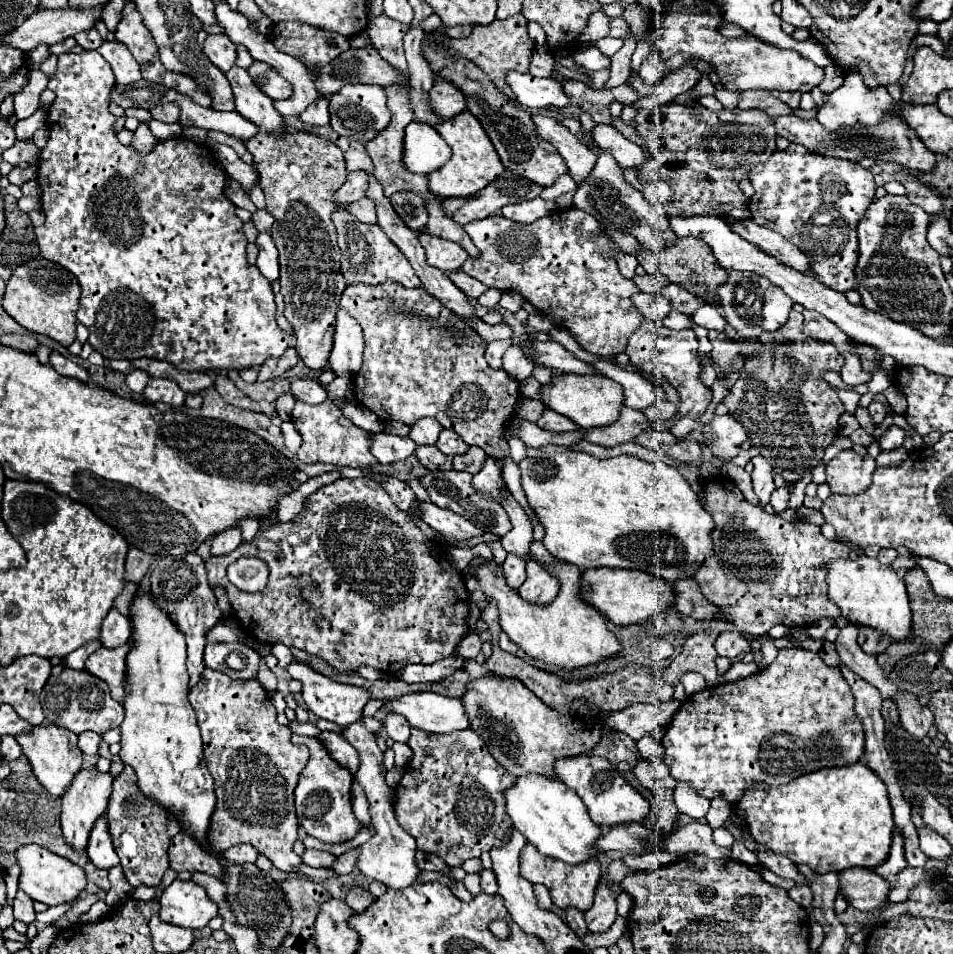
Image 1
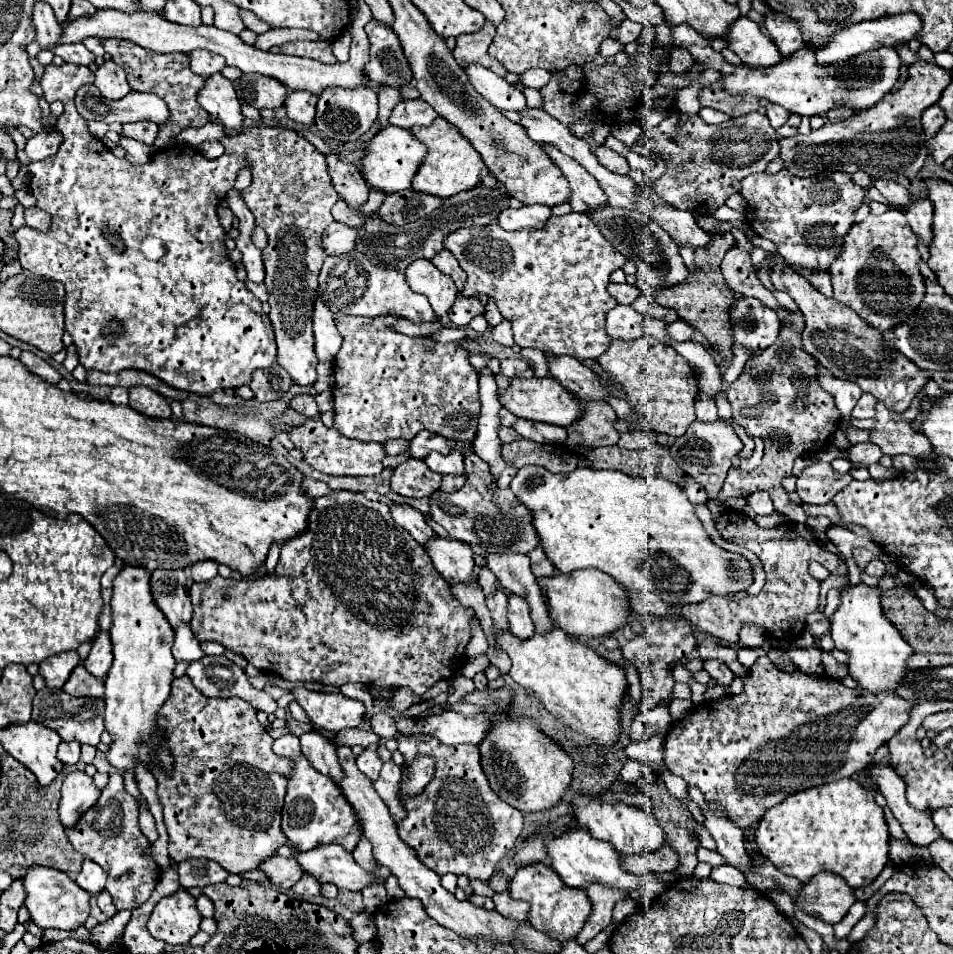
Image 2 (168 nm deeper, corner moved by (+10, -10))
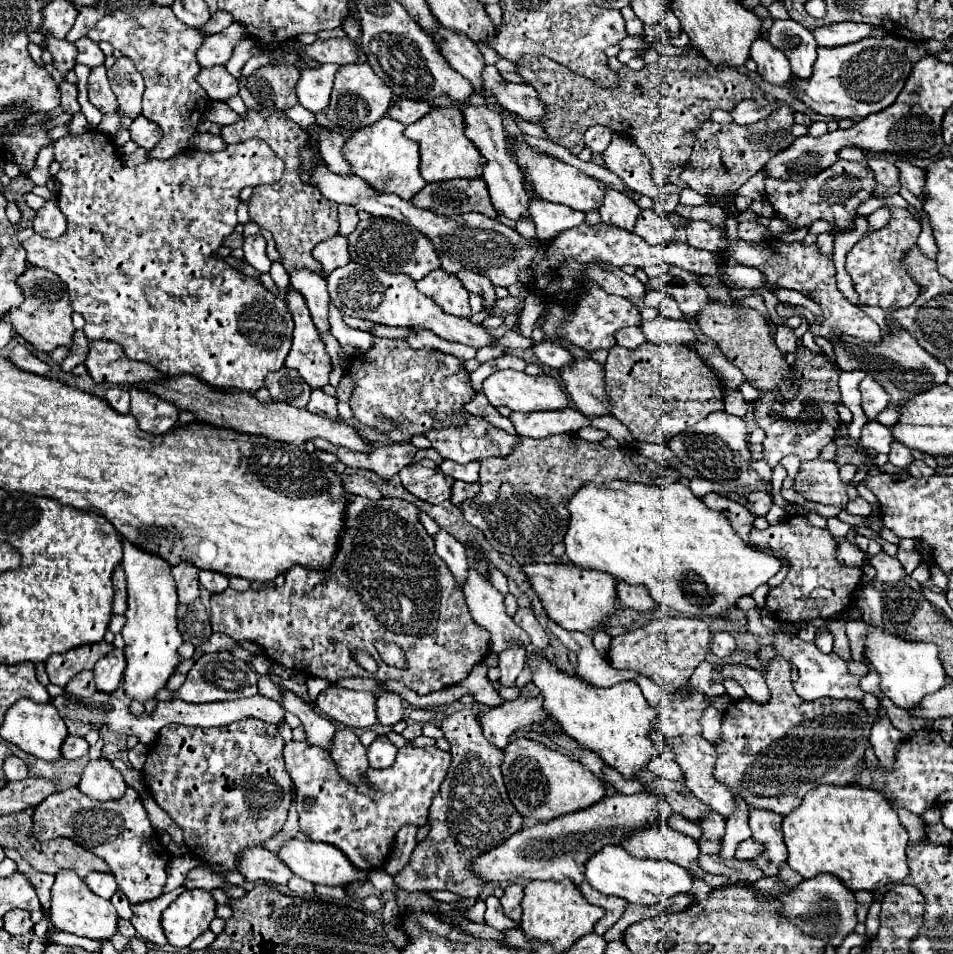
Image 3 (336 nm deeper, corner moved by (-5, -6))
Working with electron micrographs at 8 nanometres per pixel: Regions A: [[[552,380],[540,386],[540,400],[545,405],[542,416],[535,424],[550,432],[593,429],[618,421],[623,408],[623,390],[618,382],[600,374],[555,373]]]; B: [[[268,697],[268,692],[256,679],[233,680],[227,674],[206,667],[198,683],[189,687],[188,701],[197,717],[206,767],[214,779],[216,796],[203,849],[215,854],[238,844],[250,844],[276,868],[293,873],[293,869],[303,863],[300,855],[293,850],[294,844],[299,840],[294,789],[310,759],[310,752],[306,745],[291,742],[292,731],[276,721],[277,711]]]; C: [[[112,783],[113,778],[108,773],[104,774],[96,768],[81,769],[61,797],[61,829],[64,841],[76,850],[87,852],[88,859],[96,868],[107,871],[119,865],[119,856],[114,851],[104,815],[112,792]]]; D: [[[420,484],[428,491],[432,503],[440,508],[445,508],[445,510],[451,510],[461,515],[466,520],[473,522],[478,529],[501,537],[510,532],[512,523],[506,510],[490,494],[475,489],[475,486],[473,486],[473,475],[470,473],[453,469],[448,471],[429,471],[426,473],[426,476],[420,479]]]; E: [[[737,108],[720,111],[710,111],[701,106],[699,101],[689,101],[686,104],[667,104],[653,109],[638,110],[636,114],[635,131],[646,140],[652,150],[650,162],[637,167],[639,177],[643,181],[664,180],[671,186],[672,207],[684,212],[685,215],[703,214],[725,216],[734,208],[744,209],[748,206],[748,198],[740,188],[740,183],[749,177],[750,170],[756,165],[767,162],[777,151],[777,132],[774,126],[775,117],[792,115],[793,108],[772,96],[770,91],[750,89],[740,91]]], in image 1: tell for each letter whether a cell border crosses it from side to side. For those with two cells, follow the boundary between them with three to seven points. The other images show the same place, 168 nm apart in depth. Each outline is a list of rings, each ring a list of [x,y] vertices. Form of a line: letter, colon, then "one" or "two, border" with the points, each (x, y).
A: two, border (545, 407), (568, 417), (578, 427)
B: one
C: two, border (103, 815), (93, 824), (85, 851)
D: one
E: two, border (737, 108), (763, 109), (773, 118)

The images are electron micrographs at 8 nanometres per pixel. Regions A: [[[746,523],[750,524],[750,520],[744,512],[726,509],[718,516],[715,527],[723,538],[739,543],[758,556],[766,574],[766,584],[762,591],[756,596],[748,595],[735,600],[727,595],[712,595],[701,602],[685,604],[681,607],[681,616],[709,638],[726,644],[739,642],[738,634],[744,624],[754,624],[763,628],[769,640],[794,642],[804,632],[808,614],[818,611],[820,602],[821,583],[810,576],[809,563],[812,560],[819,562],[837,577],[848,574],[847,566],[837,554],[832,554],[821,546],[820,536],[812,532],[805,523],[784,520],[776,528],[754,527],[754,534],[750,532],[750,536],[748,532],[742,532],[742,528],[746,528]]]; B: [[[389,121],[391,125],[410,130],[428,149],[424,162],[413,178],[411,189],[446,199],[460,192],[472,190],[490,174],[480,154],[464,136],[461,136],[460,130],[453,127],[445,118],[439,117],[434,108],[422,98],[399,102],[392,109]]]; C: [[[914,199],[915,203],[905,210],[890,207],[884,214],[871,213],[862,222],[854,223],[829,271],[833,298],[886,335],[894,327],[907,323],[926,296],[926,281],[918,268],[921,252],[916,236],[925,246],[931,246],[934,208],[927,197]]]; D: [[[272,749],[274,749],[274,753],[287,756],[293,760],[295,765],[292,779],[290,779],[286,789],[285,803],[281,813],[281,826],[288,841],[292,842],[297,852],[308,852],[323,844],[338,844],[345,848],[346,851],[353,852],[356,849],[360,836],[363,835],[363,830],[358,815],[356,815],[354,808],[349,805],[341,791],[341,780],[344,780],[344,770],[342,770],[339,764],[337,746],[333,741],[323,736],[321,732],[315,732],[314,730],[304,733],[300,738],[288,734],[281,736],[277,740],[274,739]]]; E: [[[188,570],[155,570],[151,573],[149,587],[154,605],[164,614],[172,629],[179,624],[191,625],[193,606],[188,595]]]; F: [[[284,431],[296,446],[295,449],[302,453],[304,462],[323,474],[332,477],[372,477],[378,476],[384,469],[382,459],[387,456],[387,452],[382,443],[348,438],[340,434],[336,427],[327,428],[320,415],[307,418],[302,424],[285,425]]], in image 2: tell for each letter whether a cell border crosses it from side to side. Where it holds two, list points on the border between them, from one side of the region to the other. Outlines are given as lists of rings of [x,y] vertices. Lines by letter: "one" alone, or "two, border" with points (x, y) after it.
A: one
B: two, border (438, 117), (429, 125), (415, 125), (409, 129)
C: two, border (904, 210), (903, 214), (907, 226), (916, 235)
D: two, border (299, 738), (300, 750), (309, 763), (327, 775), (340, 789)
E: one
F: one

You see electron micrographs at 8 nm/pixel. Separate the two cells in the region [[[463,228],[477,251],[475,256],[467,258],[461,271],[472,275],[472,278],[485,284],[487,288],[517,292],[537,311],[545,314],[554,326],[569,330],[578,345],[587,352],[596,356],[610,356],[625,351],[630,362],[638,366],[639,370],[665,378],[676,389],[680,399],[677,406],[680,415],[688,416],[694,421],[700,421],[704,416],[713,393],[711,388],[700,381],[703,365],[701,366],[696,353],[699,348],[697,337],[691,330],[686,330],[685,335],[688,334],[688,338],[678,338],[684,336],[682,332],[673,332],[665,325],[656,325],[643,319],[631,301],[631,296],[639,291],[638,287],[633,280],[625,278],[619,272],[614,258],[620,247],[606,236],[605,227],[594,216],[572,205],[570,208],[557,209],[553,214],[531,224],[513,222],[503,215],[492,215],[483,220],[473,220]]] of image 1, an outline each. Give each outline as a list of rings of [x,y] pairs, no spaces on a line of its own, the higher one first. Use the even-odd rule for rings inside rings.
[[[575,205],[557,209],[531,224],[492,215],[463,228],[477,251],[461,271],[487,288],[517,292],[554,326],[569,330],[587,352],[596,356],[624,352],[628,338],[644,321],[631,301],[638,287],[619,272],[614,258],[620,247],[606,236],[605,227],[594,216]]]
[[[644,320],[628,338],[625,352],[630,362],[638,366],[639,370],[665,378],[676,389],[680,399],[677,406],[680,415],[700,421],[713,398],[713,393],[711,388],[700,381],[703,365],[701,366],[696,353],[699,341],[691,330],[686,330],[685,335],[687,334],[688,338],[678,338],[684,336],[682,332],[673,332],[665,325],[656,325],[652,321]]]

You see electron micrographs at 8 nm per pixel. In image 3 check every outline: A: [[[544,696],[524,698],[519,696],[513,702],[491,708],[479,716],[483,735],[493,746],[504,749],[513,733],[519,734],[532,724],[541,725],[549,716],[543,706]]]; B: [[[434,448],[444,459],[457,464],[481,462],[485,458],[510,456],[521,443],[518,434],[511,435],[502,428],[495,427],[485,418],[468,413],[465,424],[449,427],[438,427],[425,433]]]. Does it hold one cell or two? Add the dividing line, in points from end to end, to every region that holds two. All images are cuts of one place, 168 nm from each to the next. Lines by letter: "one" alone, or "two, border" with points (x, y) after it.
A: one
B: one

